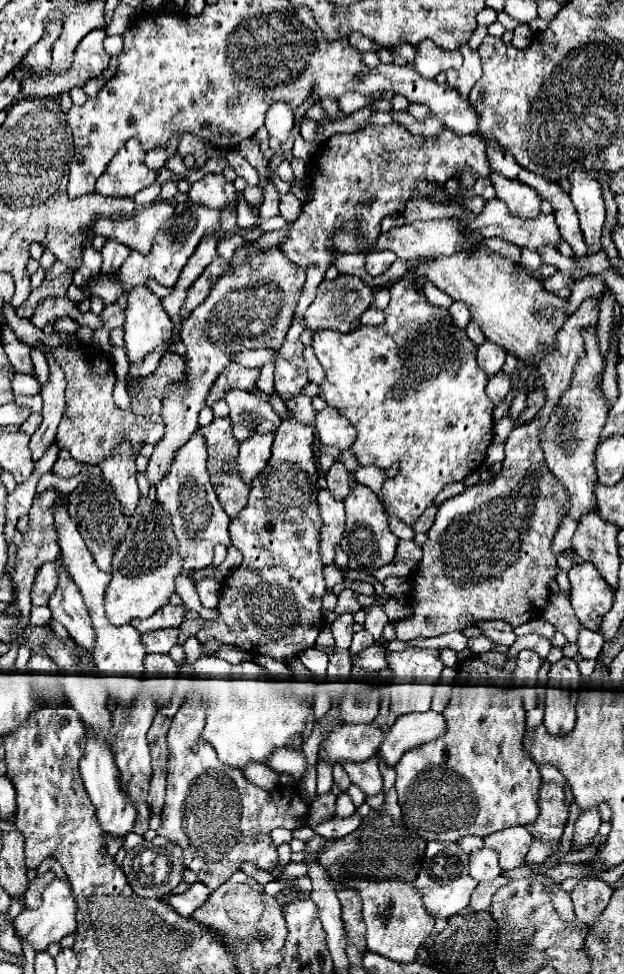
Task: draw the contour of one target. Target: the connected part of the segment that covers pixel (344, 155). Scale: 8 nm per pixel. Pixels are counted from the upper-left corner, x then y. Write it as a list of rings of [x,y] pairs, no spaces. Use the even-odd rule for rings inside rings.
[[[367,125],[361,131],[337,133],[327,139],[321,149],[309,159],[307,171],[313,185],[311,199],[303,205],[301,215],[291,225],[287,239],[281,243],[283,253],[289,261],[301,265],[307,271],[307,281],[303,285],[293,325],[287,331],[285,343],[279,349],[281,359],[275,365],[275,391],[283,401],[301,395],[301,389],[309,385],[307,363],[303,357],[303,343],[299,339],[305,329],[305,311],[315,299],[315,289],[323,281],[327,267],[333,263],[331,235],[341,221],[353,219],[357,215],[359,227],[367,237],[367,243],[373,243],[381,231],[381,219],[403,209],[405,201],[411,199],[411,191],[419,189],[423,195],[429,195],[429,183],[445,183],[455,175],[457,167],[469,165],[475,177],[481,173],[489,175],[489,163],[485,155],[485,141],[479,135],[457,135],[451,129],[443,129],[437,137],[411,135],[405,127],[391,125]]]

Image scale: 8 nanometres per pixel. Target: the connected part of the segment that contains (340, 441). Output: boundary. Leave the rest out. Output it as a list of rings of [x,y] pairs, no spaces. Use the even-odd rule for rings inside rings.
[[[325,407],[323,411],[317,413],[315,429],[323,445],[333,445],[333,447],[339,447],[341,451],[347,451],[353,447],[355,427],[335,407]]]

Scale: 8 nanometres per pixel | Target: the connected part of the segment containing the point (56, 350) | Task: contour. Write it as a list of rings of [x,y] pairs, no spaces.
[[[49,347],[53,351],[55,361],[61,365],[67,389],[65,389],[65,413],[57,429],[57,445],[67,449],[73,459],[89,465],[97,465],[99,459],[105,459],[111,455],[113,447],[121,443],[121,439],[129,439],[133,447],[139,451],[141,443],[157,443],[163,437],[163,419],[161,419],[161,407],[165,389],[169,383],[177,381],[181,383],[185,379],[185,357],[183,355],[163,355],[157,371],[149,377],[149,383],[141,383],[141,391],[137,399],[131,401],[131,409],[123,411],[119,407],[113,407],[113,387],[115,387],[115,373],[109,357],[99,357],[95,347]]]

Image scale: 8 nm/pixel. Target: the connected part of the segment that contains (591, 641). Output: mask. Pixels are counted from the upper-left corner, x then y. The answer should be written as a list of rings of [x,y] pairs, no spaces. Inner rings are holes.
[[[581,629],[577,639],[579,653],[583,655],[583,659],[597,659],[603,643],[605,643],[605,637],[599,631],[589,631],[589,629]]]

